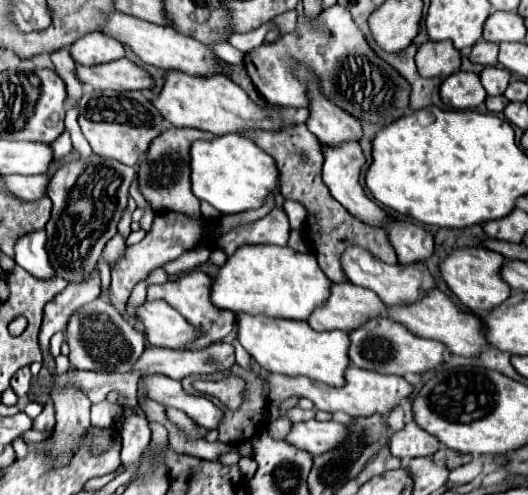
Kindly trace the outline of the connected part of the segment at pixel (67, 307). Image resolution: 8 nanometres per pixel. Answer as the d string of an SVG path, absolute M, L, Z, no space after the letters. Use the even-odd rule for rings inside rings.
M95 269L87 279L79 281L79 283L69 283L63 289L63 293L59 293L51 303L47 303L43 325L39 331L39 345L41 345L41 353L43 353L43 367L47 367L49 373L55 371L55 361L49 353L51 335L55 331L63 331L65 323L73 315L73 311L77 311L81 305L97 299L99 293L101 293L99 271Z

